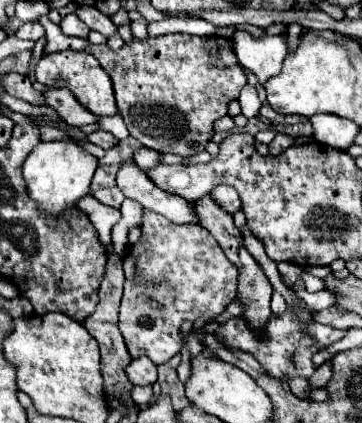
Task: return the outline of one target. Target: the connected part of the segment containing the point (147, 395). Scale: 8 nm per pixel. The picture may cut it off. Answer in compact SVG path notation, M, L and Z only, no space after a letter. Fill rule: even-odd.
M134 386L131 390L131 395L136 404L148 405L153 396L152 386Z

